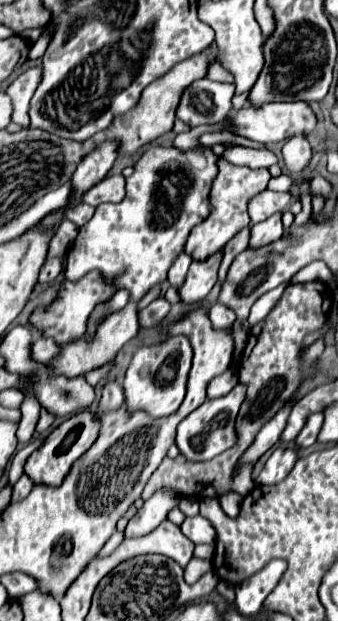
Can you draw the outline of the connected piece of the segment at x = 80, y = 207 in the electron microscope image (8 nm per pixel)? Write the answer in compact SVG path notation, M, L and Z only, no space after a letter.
M79 202L79 204L75 204L75 206L67 212L67 216L65 216L65 218L69 218L71 222L75 222L77 226L83 226L83 224L93 216L93 210L95 210L93 206Z

